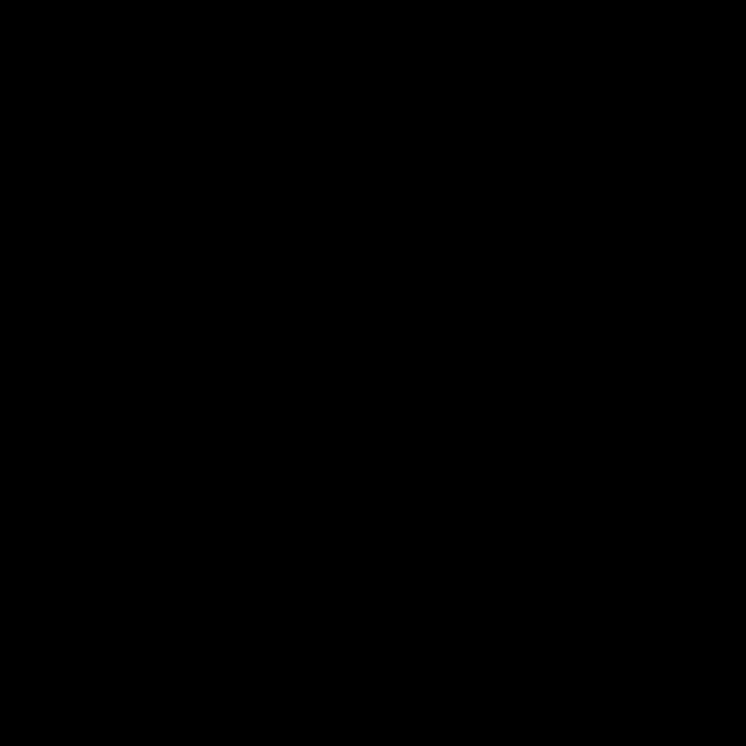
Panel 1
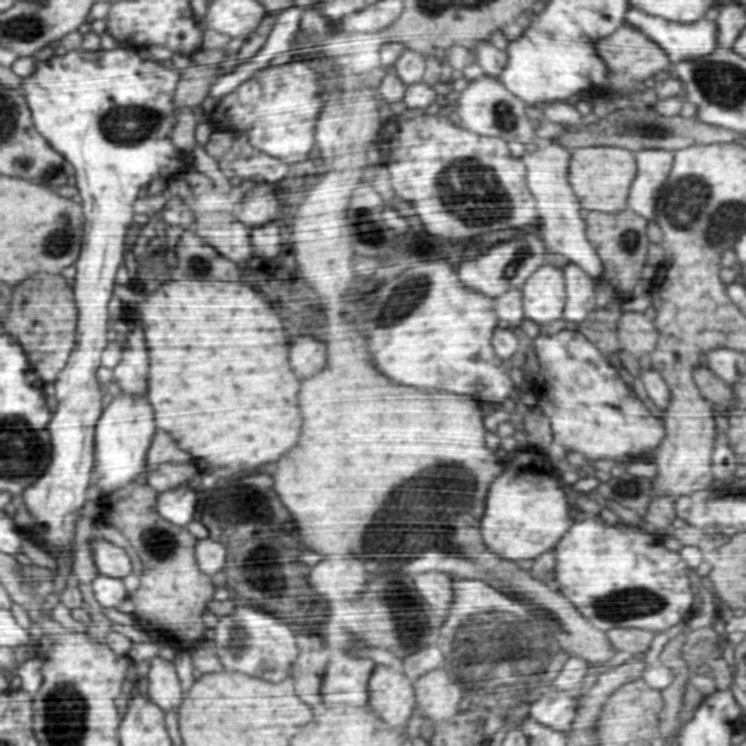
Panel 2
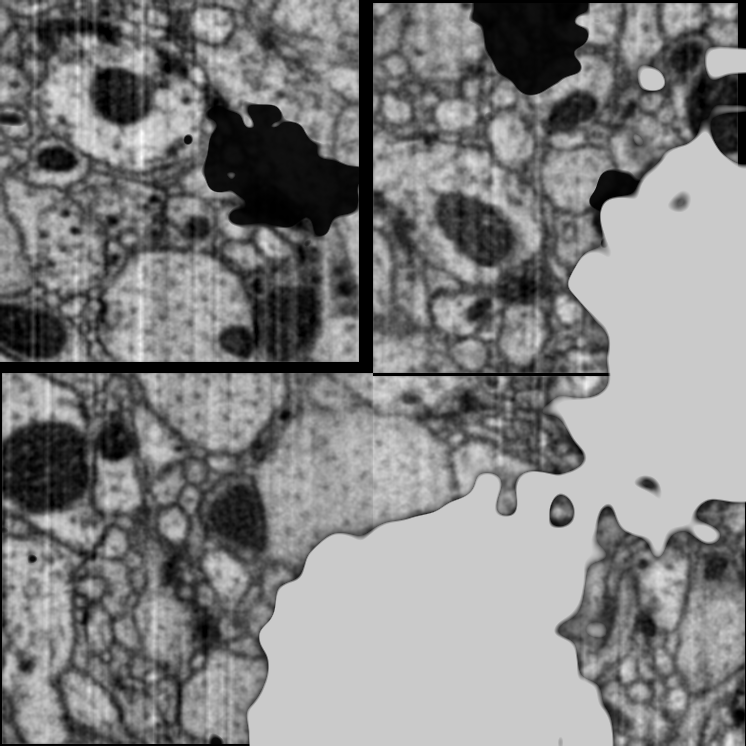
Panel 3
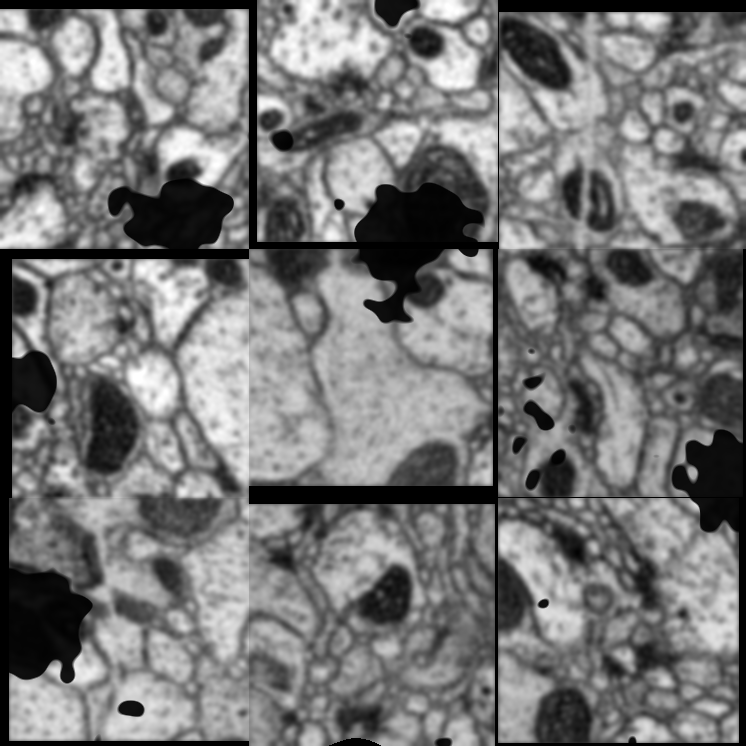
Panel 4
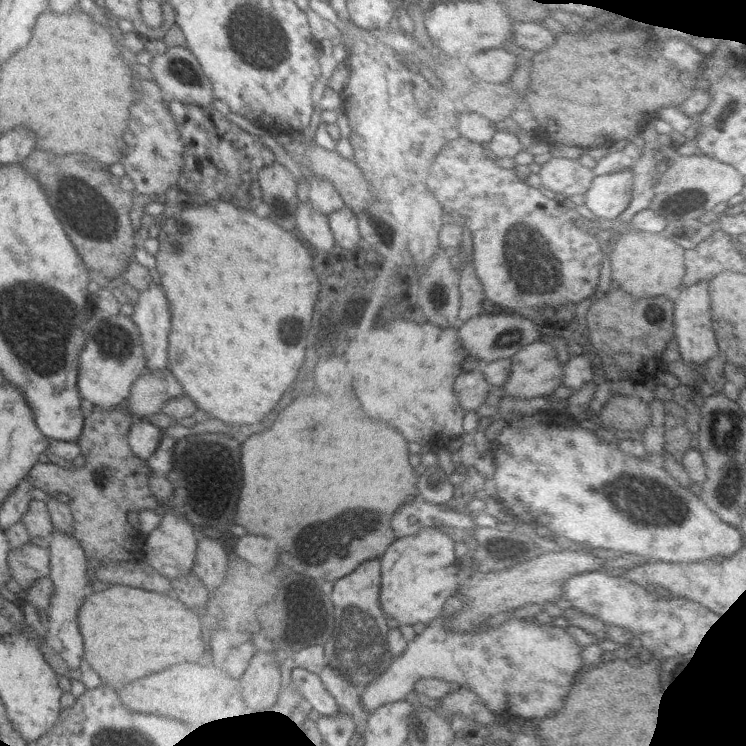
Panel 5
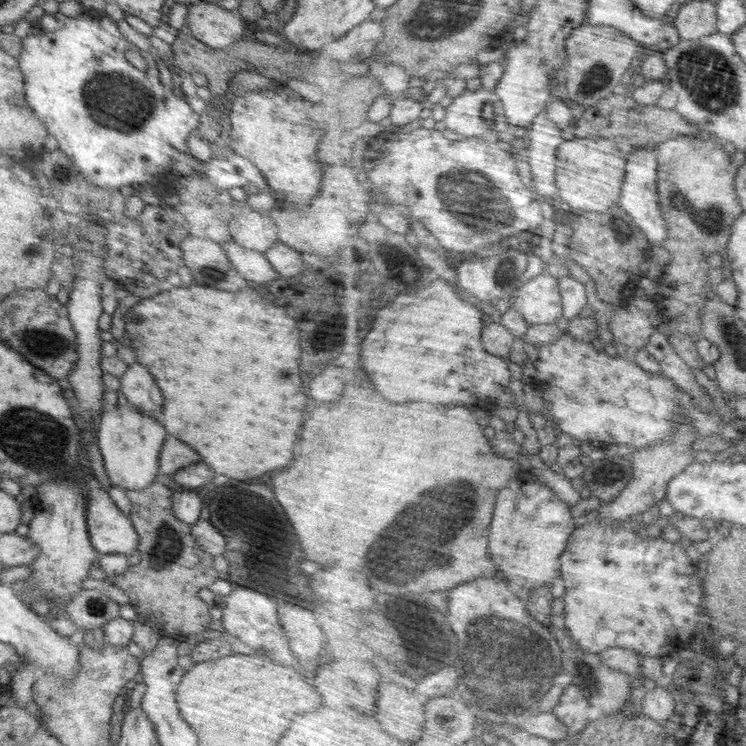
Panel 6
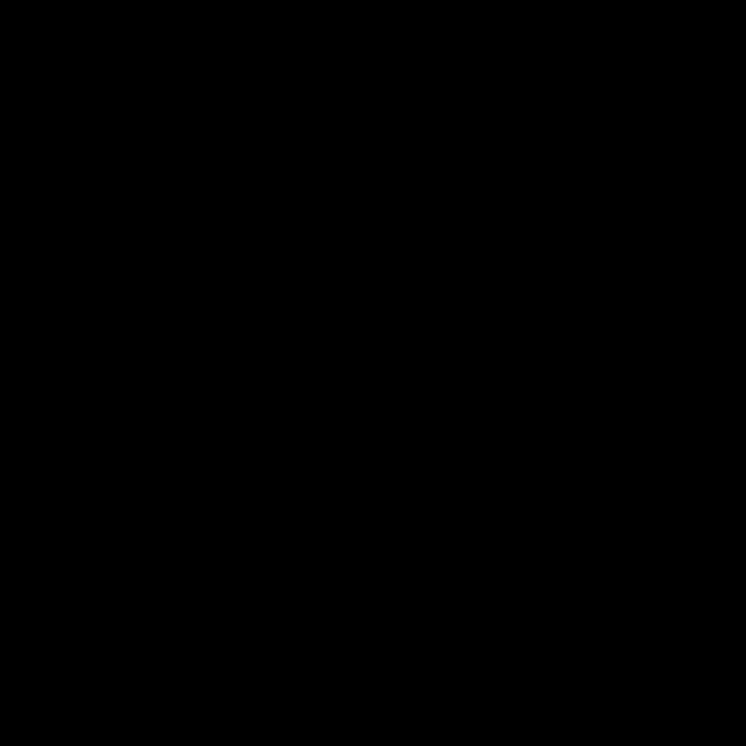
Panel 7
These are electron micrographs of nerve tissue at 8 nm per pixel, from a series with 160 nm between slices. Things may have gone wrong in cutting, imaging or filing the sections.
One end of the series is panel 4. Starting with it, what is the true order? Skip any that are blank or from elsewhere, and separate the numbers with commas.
4, 2, 6, 5, 3

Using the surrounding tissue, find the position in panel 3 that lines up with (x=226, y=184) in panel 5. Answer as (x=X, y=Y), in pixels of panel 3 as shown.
(x=142, y=242)

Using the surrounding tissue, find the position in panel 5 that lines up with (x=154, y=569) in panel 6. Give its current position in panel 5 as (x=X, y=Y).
(x=97, y=479)

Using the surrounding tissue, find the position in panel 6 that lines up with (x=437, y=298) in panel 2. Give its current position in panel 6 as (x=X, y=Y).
(x=440, y=297)

